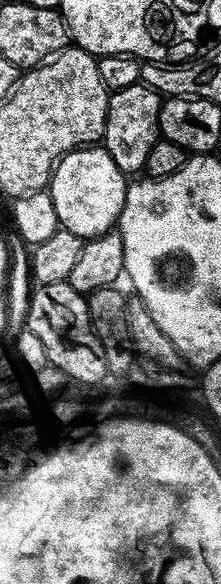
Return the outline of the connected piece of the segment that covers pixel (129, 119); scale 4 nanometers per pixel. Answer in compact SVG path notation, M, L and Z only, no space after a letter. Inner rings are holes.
M141 81L130 88L113 90L109 93L102 145L106 152L110 152L110 160L118 164L118 168L125 176L136 176L143 171L146 156L150 156L150 148L154 148L154 144L160 138L158 112L161 101L162 95Z

